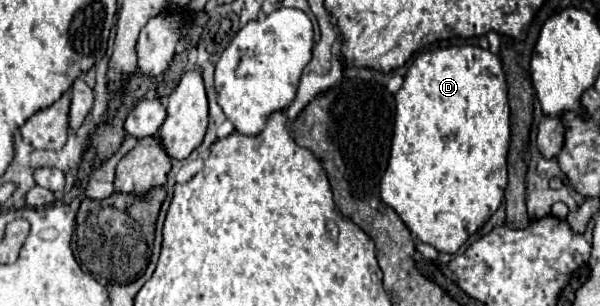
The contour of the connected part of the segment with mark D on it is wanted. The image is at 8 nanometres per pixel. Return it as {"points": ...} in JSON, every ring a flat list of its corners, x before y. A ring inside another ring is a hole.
{"points":[[445,46,445,48,435,48,421,52,413,64,409,66,405,74,405,82,401,90,395,94,397,102,397,114,395,114,395,132,393,132,393,144,391,144,391,156,389,156,389,166,387,172,381,180,381,200,389,204,401,220,407,224,407,228,413,232,415,238,419,238,425,244,431,244,437,248,437,252,447,252,455,254,471,234,475,234,487,220,489,216,499,208,503,200,503,190,507,186,507,155,510,146,510,108,507,104,507,84,505,84,505,74,499,62,499,56,481,48,481,46]]}

